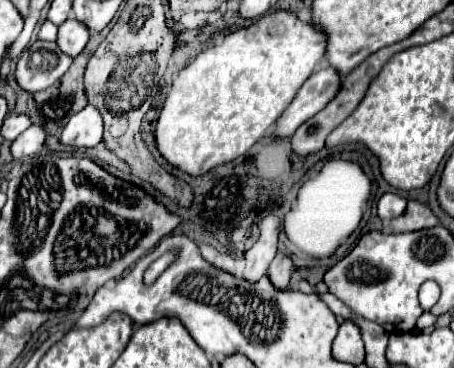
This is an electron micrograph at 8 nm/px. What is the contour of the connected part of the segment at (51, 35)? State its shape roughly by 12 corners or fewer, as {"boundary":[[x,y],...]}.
{"boundary":[[44,21],[38,39],[56,41],[58,27]]}

